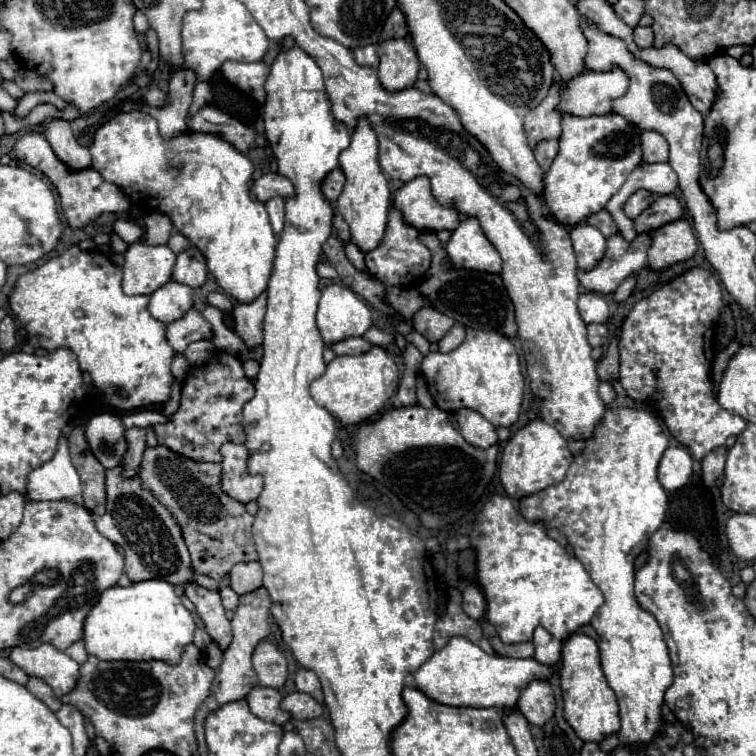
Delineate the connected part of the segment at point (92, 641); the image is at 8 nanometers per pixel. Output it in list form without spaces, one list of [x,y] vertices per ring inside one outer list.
[[[149,579],[131,583],[129,587],[111,587],[101,593],[99,603],[89,611],[85,619],[85,649],[103,661],[165,661],[177,665],[183,649],[193,641],[195,619],[193,613],[181,603],[173,585],[163,579]]]

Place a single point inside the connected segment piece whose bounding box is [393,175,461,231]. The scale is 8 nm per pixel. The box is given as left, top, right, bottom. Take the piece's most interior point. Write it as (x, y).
(415, 198)

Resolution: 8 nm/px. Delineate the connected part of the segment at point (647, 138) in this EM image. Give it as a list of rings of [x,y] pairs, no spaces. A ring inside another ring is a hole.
[[[643,131],[643,161],[645,163],[665,163],[669,157],[669,145],[663,135],[655,131]]]

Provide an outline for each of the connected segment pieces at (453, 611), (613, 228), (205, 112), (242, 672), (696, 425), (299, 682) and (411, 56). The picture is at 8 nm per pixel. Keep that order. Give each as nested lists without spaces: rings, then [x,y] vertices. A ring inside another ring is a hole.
[[[449,589],[449,603],[445,615],[435,623],[435,633],[433,633],[433,645],[435,649],[443,649],[451,637],[467,637],[473,643],[481,645],[483,631],[481,625],[467,617],[467,613],[461,607],[461,593],[457,589]]]
[[[601,209],[599,213],[589,215],[587,217],[587,223],[593,225],[593,227],[597,227],[605,237],[611,237],[611,233],[617,233],[619,231],[617,225],[615,225],[615,221],[613,221],[613,217],[609,215],[607,209]]]
[[[211,105],[201,107],[195,115],[188,114],[186,122],[191,131],[223,135],[241,153],[249,153],[249,149],[253,147],[253,141],[255,141],[255,131],[249,125],[241,123],[239,119],[235,119]]]
[[[259,587],[259,589],[239,597],[239,607],[235,609],[235,617],[231,621],[233,641],[231,641],[229,649],[223,653],[223,663],[221,663],[219,671],[215,673],[211,695],[207,697],[207,701],[199,709],[199,719],[205,719],[207,713],[219,709],[225,703],[245,699],[245,695],[257,685],[257,673],[251,667],[251,653],[253,653],[255,645],[269,635],[269,621],[267,621],[269,609],[271,609],[271,599],[269,599],[269,593],[265,587]]]
[[[691,269],[637,301],[623,321],[619,339],[619,383],[635,401],[645,401],[649,395],[657,399],[659,413],[671,435],[699,461],[725,445],[727,437],[737,437],[747,425],[739,415],[725,411],[717,403],[709,377],[705,349],[721,307],[721,289],[711,271]],[[655,369],[659,375],[653,375]]]
[[[299,669],[297,675],[295,675],[295,685],[299,691],[311,695],[317,703],[323,705],[323,691],[321,691],[321,683],[317,679],[317,675],[313,671],[307,671],[307,669]]]
[[[391,39],[391,41],[383,41],[379,45],[379,67],[377,67],[377,75],[381,81],[381,87],[389,93],[413,87],[417,81],[417,71],[419,71],[419,59],[417,53],[413,49],[413,45],[407,39]]]

